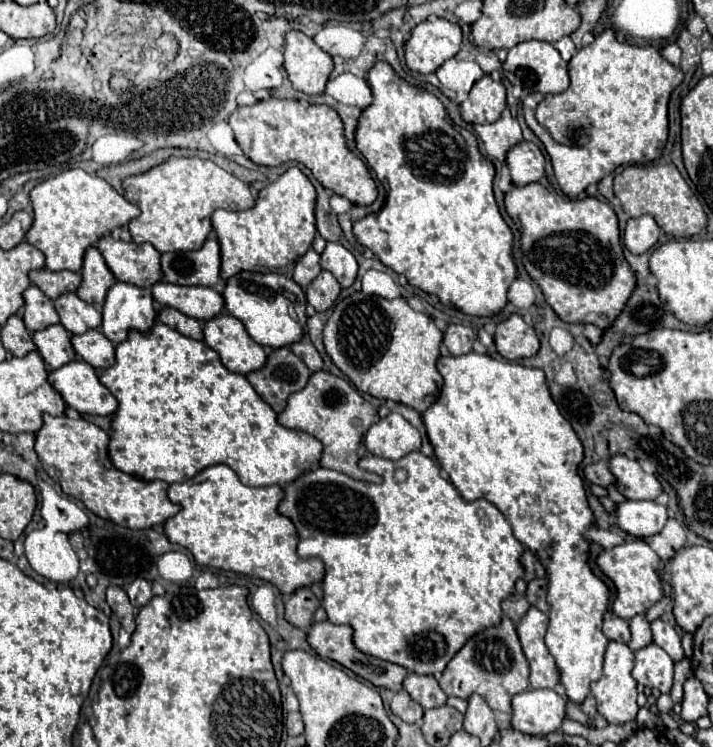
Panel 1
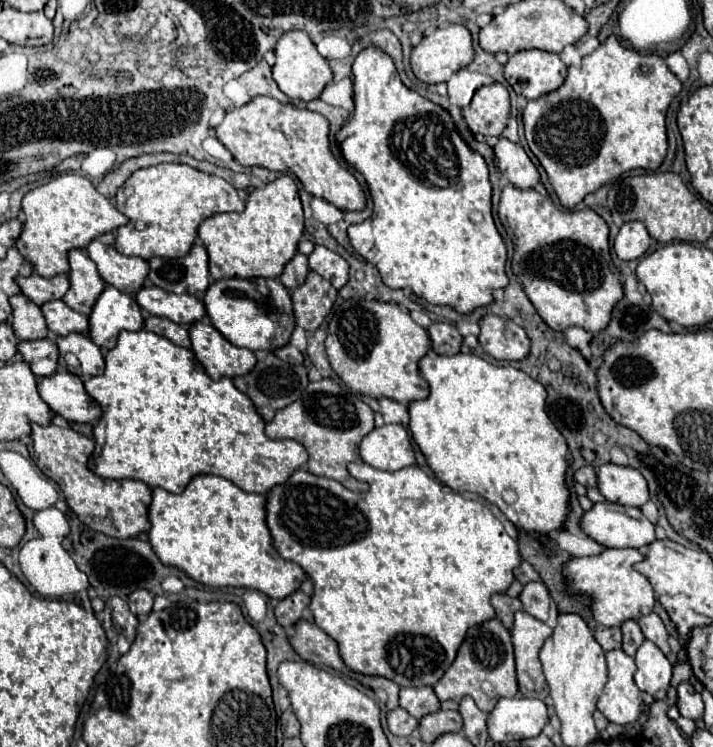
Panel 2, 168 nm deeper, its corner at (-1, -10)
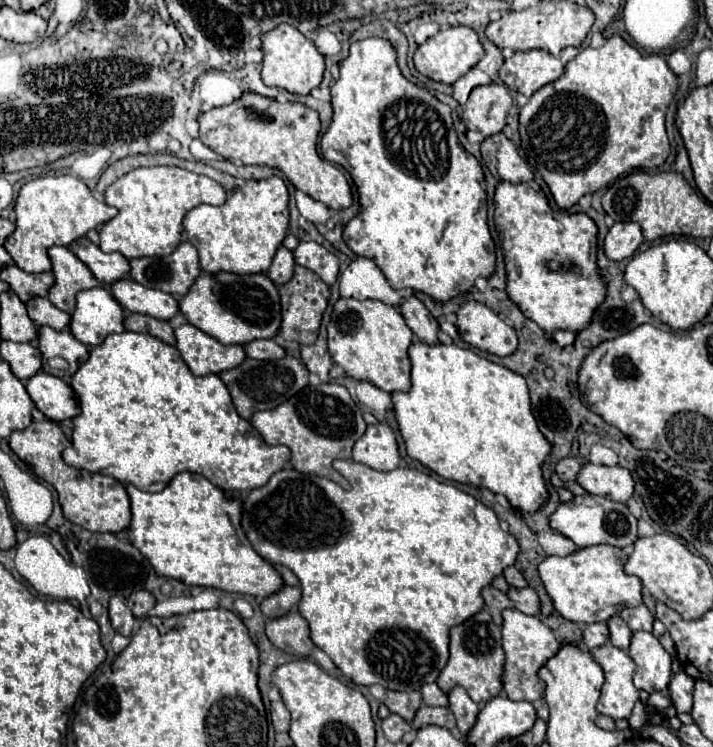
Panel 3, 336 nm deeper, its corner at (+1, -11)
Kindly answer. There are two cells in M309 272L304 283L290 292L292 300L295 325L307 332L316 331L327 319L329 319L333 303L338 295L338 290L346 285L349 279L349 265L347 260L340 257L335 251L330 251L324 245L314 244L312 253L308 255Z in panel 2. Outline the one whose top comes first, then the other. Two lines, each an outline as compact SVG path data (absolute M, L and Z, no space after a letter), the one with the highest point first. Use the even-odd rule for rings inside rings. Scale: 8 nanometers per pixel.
M314 244L312 253L308 255L308 266L337 290L342 289L349 279L347 260L324 245Z
M309 270L304 283L290 292L295 325L307 332L316 331L329 319L337 291L327 279Z

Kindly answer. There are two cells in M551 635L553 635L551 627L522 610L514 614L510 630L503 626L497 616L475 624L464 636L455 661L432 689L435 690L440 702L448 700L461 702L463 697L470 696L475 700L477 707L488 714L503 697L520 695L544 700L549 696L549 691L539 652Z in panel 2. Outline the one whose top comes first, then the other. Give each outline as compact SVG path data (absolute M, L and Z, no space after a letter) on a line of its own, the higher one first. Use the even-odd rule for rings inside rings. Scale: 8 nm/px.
M520 610L514 614L510 632L514 647L519 695L544 700L549 696L549 691L539 652L546 639L553 635L553 629L548 627L544 621L539 621Z
M497 616L470 627L457 650L455 661L432 689L440 702L461 702L463 697L470 696L475 700L477 707L488 714L495 708L499 699L518 696L519 684L510 630L503 626Z

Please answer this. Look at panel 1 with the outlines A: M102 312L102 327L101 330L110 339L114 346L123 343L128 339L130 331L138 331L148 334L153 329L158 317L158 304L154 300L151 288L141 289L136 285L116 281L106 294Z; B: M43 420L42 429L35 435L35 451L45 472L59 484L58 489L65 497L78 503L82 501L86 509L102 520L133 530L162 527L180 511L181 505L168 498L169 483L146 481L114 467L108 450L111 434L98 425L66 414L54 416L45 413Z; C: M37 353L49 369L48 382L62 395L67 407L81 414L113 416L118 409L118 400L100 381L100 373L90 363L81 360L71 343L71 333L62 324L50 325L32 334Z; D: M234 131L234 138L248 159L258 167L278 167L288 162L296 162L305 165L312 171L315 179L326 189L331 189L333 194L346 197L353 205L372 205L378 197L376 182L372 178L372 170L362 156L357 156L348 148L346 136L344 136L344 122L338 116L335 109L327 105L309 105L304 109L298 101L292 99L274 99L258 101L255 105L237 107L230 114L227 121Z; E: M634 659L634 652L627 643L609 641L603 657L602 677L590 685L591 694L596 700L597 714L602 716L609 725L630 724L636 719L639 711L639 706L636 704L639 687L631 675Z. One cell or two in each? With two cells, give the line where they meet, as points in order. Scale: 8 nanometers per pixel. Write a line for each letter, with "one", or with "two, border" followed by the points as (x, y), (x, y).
A: one
B: one
C: two, border (78, 357), (58, 368), (49, 370)
D: one
E: one

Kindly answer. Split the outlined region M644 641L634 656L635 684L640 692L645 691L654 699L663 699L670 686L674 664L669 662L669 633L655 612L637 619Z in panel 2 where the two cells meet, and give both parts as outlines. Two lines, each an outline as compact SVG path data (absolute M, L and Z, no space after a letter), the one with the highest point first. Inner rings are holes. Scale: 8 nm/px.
M655 612L649 613L647 615L640 616L637 619L639 628L643 632L644 638L648 641L652 641L663 651L665 656L668 656L669 653L669 633L663 625L663 621L659 618L659 615Z
M646 638L637 649L634 660L636 665L634 680L637 688L640 692L645 691L645 693L654 697L655 700L663 699L667 695L668 687L670 686L674 664L669 662L668 656L665 656L655 643L648 641Z

